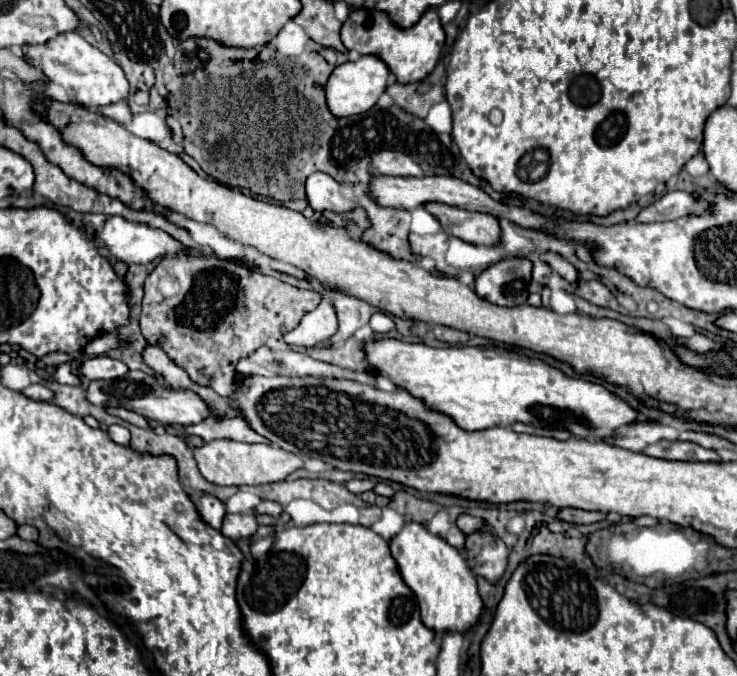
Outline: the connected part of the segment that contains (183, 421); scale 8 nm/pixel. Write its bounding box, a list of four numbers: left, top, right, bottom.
[88,370,212,426]

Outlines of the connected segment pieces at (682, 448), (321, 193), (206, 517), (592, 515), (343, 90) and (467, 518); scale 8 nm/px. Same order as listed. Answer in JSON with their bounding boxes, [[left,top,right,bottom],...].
[[644,440,720,462],[306,172,354,212],[198,494,226,530],[558,508,606,524],[326,54,390,118],[456,514,484,536]]

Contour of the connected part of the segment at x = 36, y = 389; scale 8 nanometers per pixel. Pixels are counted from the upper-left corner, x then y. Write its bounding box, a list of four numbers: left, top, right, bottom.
[22,384,54,402]

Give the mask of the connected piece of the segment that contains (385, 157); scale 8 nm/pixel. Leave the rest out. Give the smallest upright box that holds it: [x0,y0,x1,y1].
[372,150,424,178]

